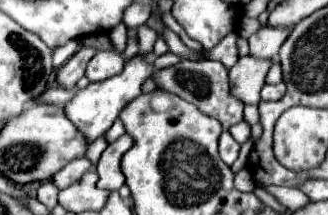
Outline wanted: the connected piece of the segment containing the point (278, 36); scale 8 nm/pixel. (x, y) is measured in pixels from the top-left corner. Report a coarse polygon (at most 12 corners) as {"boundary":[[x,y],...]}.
{"boundary":[[262,27],[248,39],[250,55],[272,59],[290,29]]}

